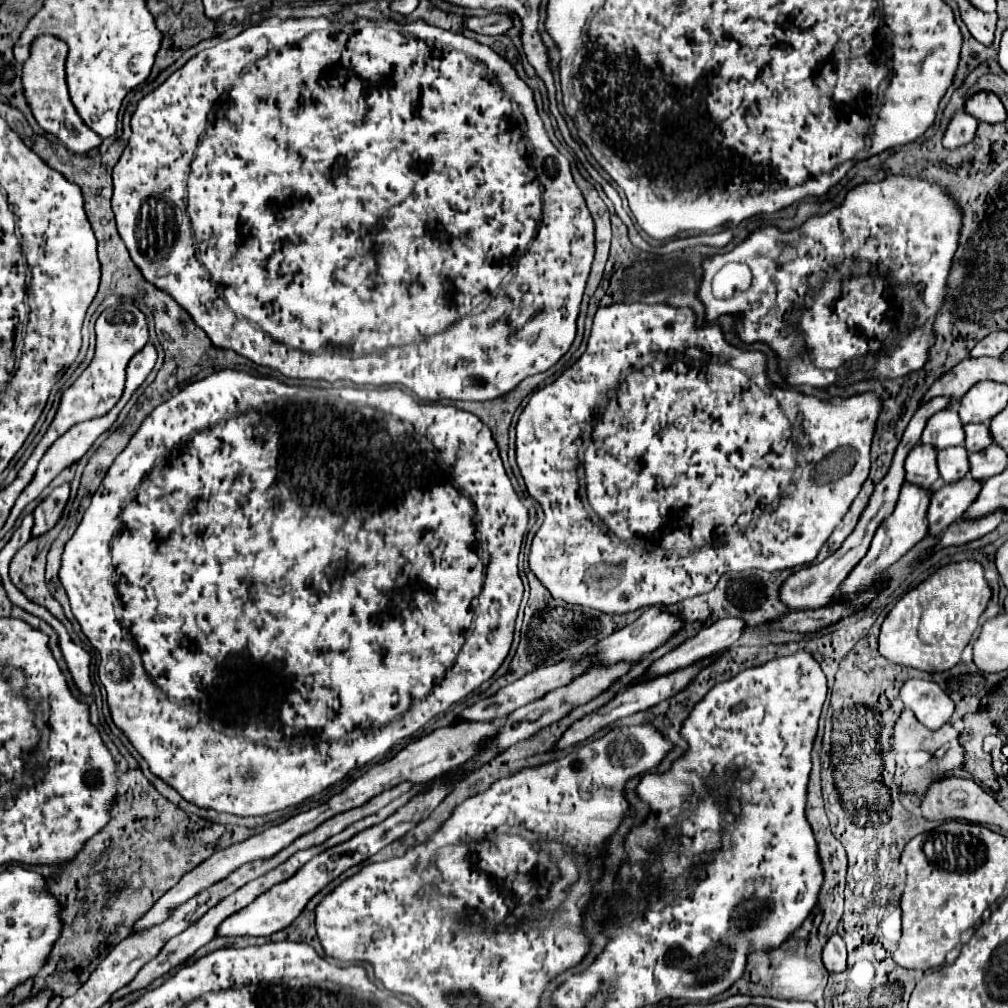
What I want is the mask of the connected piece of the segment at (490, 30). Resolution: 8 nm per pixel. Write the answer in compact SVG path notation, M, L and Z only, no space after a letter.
M491 13L485 17L465 17L463 27L483 35L503 35L511 27L511 17L499 13Z

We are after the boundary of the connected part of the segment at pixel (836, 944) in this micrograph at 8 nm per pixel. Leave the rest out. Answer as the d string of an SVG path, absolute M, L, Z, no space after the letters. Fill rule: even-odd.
M831 935L831 939L827 941L827 945L823 947L823 963L827 967L827 971L831 973L841 973L845 971L845 961L847 961L847 949L845 949L845 941L841 939L841 935Z

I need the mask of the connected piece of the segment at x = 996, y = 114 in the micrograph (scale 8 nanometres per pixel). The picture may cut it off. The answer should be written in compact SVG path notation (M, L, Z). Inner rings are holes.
M985 91L977 93L975 97L971 97L967 101L967 105L965 105L965 111L969 115L973 115L975 119L985 121L985 123L991 123L991 125L1003 123L1007 119L1005 107L999 101L999 97L993 95L993 93L985 93Z

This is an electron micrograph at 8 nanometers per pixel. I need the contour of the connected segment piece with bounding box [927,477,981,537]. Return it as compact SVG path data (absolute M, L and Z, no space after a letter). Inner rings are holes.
M963 477L957 483L949 483L937 489L931 495L931 503L927 511L927 525L929 525L927 535L939 537L951 523L955 523L965 513L969 503L977 499L981 491L979 487L981 483L975 481L973 477Z

